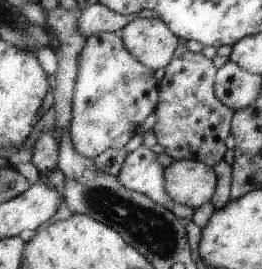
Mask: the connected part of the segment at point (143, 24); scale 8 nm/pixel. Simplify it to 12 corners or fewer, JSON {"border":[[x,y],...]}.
{"border":[[137,17],[126,48],[152,70],[167,67],[179,36],[159,18]]}

